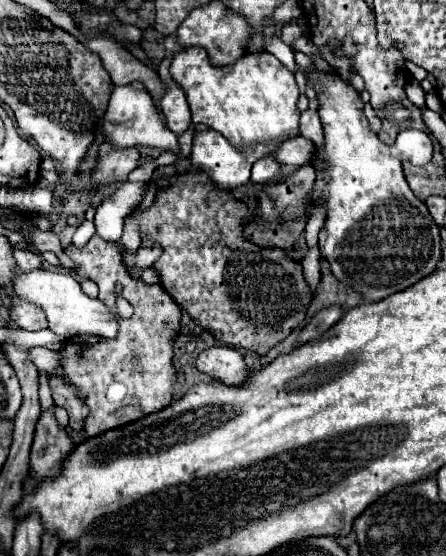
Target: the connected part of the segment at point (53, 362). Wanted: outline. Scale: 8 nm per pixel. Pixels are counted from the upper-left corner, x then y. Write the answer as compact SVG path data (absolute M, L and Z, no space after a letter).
M32 348L30 360L36 364L38 370L46 370L48 374L52 374L54 370L58 370L62 366L60 352L54 352L54 350L48 350L48 348Z

